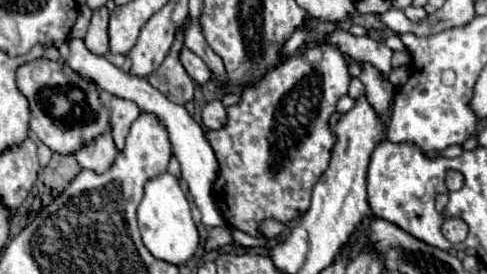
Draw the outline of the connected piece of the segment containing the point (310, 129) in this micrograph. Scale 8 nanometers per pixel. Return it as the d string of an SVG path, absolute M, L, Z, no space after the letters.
M308 43L304 53L286 59L262 81L246 87L238 105L226 107L228 123L218 131L208 131L206 137L220 163L220 175L214 183L214 199L230 227L238 227L252 235L258 231L262 219L278 219L286 223L310 207L312 187L322 171L326 171L330 163L330 147L334 147L334 133L328 119L334 113L338 99L348 93L348 83L350 75L344 53L330 43Z

